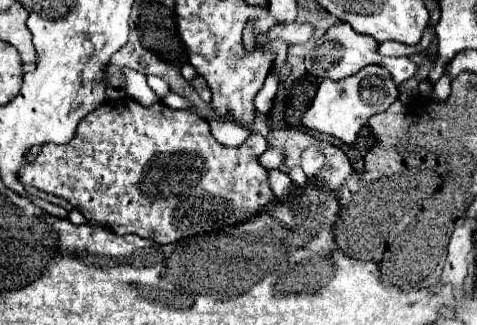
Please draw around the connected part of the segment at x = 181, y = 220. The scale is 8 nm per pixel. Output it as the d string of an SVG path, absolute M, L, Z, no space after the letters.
M127 96L127 98L121 98L121 100L107 100L105 104L101 104L93 112L89 112L79 122L77 132L75 132L75 136L73 136L73 140L69 144L65 144L65 146L45 144L41 148L41 152L37 154L37 158L33 162L25 164L25 168L21 170L19 178L21 178L23 184L31 184L31 186L35 186L35 188L39 188L43 192L49 192L49 194L65 198L67 202L71 202L93 224L111 226L121 236L123 234L137 234L141 238L153 238L159 244L171 244L171 242L177 242L181 238L189 238L189 236L195 236L195 234L201 234L201 232L211 232L211 230L217 230L217 228L223 228L223 226L229 226L229 224L243 222L243 220L251 218L259 208L269 204L275 196L273 196L269 184L267 184L267 170L257 162L259 154L263 154L265 150L267 150L267 140L261 134L257 134L257 132L251 132L249 138L241 146L235 146L235 148L223 146L211 134L211 128L207 124L207 120L199 118L197 114L187 112L187 110L173 110L173 108L161 104L161 102L145 108L145 106L141 106L139 102L135 102L133 98Z

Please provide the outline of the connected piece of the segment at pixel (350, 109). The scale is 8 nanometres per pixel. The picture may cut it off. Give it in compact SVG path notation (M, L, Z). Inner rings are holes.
M365 66L357 74L343 78L343 80L323 80L319 84L319 90L313 98L311 108L305 112L305 128L327 134L327 136L341 136L345 140L357 136L361 128L367 124L367 120L377 114L385 112L399 96L397 86L393 84L389 72L383 66Z

